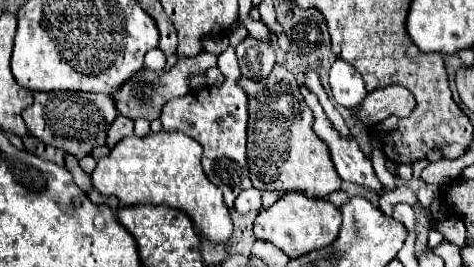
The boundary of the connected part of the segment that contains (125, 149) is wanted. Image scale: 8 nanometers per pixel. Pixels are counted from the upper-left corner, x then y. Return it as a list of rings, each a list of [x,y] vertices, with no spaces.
[[[165,130],[157,132],[157,134],[149,134],[145,138],[123,138],[123,142],[119,142],[109,156],[99,158],[97,160],[97,168],[91,174],[93,178],[93,186],[99,194],[103,196],[117,196],[119,202],[123,206],[131,206],[131,204],[165,204],[169,208],[179,208],[183,210],[195,224],[195,228],[199,230],[199,234],[203,238],[207,238],[213,244],[221,244],[227,242],[233,234],[233,224],[231,224],[231,214],[229,208],[223,202],[221,190],[215,188],[207,176],[203,174],[201,168],[201,146],[199,142],[195,142],[193,138],[181,134],[181,132],[171,132],[167,134]]]

